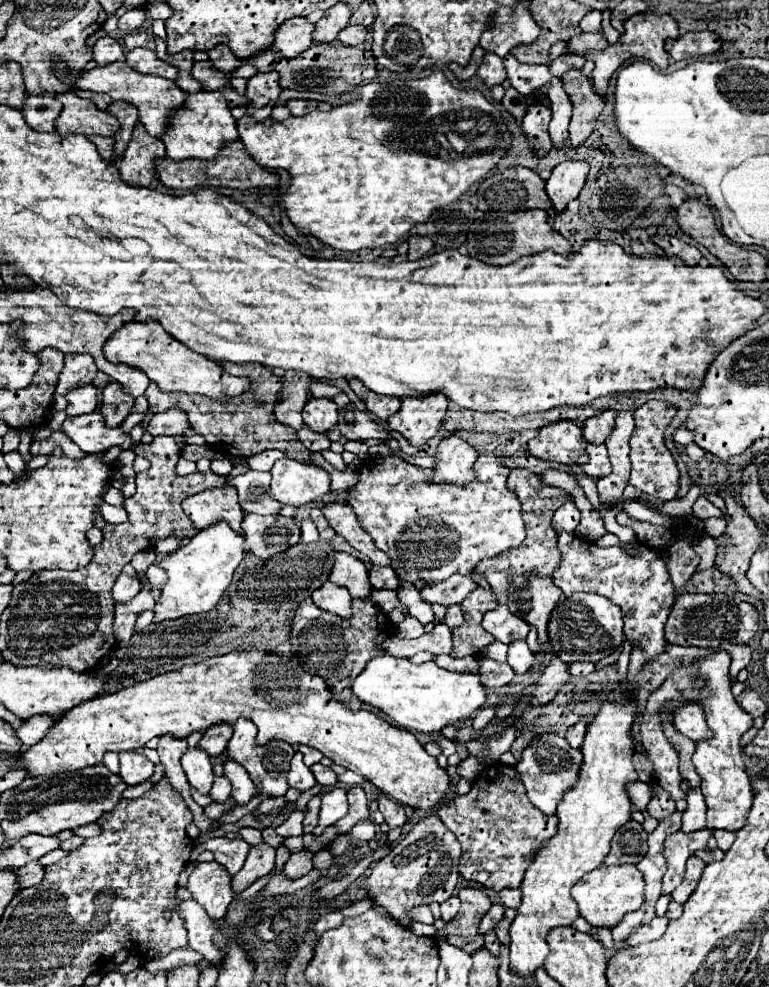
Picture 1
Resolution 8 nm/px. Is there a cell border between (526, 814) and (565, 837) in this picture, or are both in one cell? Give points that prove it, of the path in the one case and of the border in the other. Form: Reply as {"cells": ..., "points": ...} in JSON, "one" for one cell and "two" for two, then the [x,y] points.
{"cells":"two","points":[[520,888],[526,869],[532,864],[536,853],[542,848],[543,842],[548,841],[548,839],[551,839],[556,834],[559,823],[557,814]]}

